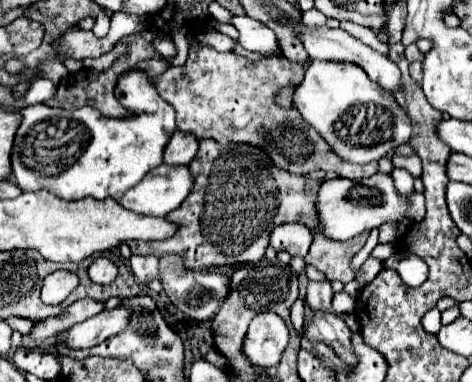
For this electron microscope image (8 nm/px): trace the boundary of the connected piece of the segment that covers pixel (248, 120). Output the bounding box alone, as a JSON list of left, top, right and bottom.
[154,46,378,180]

